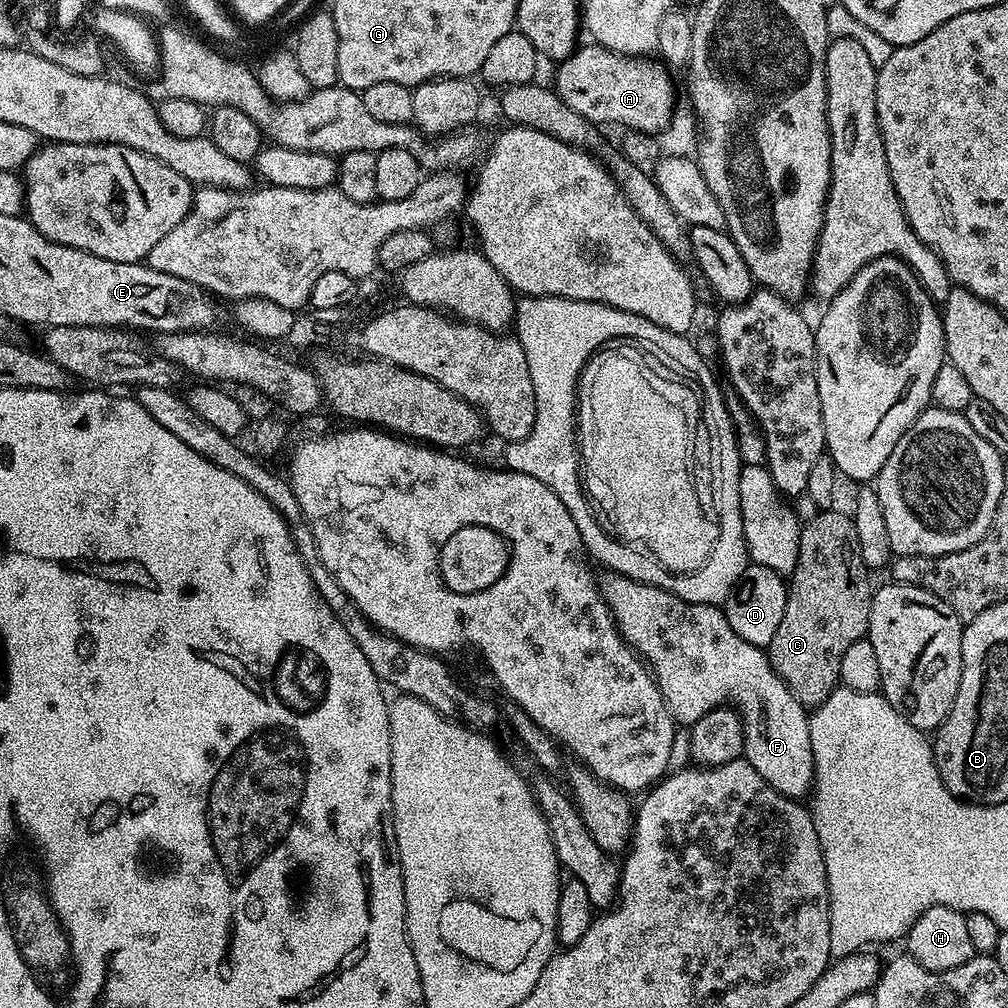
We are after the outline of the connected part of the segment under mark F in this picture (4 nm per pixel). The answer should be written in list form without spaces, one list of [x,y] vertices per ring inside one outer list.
[[[608,570],[603,574],[605,576],[601,575],[598,580],[600,593],[616,620],[616,628],[646,661],[673,721],[680,726],[691,726],[698,722],[698,718],[702,718],[702,714],[725,707],[731,702],[744,722],[743,759],[754,766],[754,770],[758,770],[758,774],[762,774],[762,778],[766,778],[766,782],[774,786],[774,790],[784,796],[807,797],[814,787],[816,771],[810,746],[809,713],[788,689],[786,682],[782,682],[782,678],[768,661],[767,651],[746,642],[746,638],[738,638],[723,607],[715,604],[691,604],[672,592],[667,592],[665,588],[643,584],[641,580],[624,576],[621,572]]]

